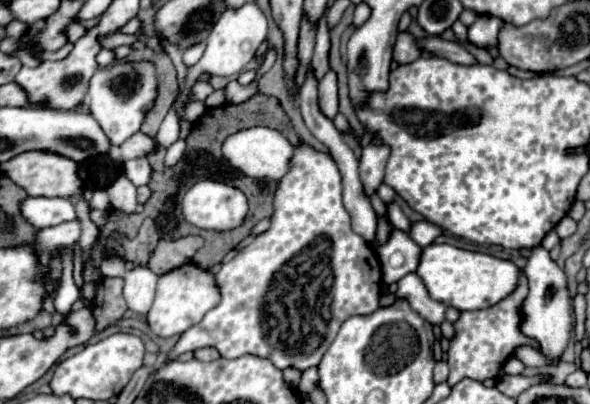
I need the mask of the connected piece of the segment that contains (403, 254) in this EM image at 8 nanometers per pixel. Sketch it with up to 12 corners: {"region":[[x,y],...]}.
{"region":[[392,227],[376,251],[382,281],[390,285],[414,273],[422,249]]}

